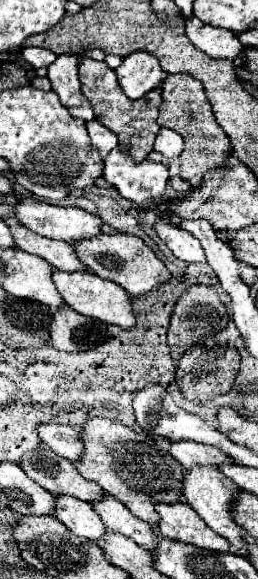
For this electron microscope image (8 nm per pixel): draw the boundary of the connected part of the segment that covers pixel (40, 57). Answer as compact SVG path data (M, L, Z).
M25 47L21 53L35 69L49 67L55 61L55 53L49 49L41 49L41 47Z

